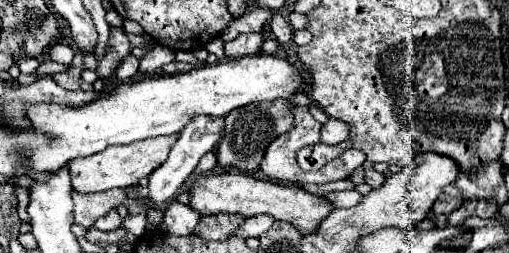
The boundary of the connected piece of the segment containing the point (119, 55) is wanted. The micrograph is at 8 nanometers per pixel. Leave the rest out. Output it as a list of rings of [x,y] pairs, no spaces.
[[[110,27],[110,43],[108,43],[108,53],[104,59],[98,61],[98,77],[110,77],[114,73],[114,69],[120,65],[120,61],[130,53],[130,41],[126,37],[126,33],[118,27]]]

